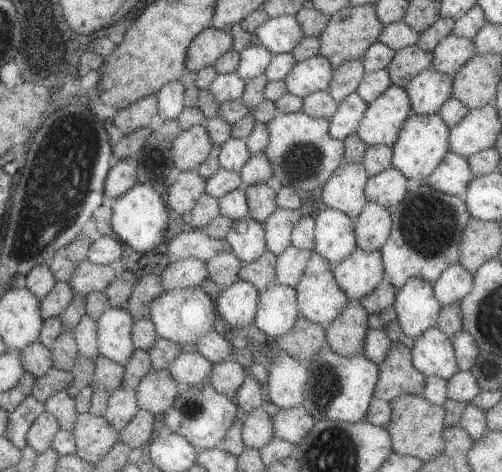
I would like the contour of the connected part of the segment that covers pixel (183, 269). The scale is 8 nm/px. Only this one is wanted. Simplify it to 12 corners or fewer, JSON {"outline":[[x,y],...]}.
{"outline":[[170,262],[161,271],[165,292],[199,287],[207,279],[204,262]]}

